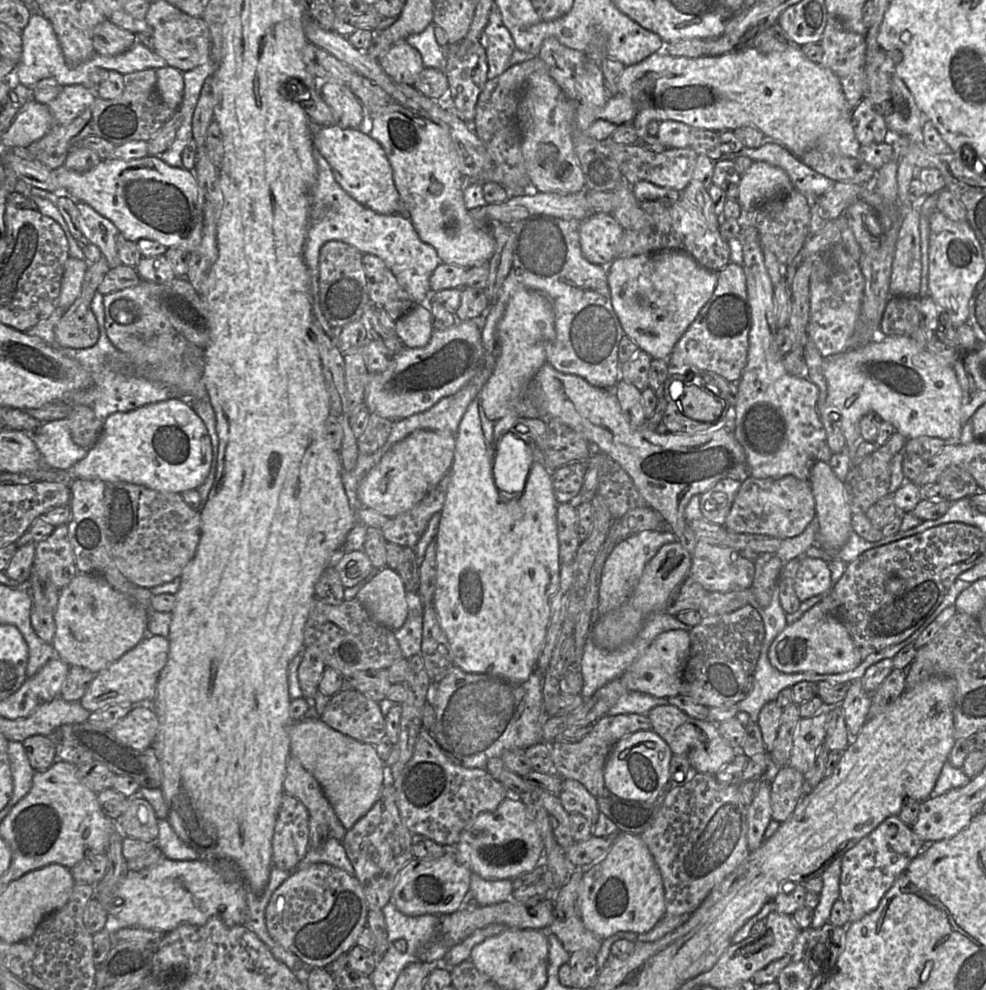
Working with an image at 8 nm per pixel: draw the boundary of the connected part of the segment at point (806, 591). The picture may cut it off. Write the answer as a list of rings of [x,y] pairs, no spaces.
[[[807,555],[802,556],[795,576],[794,590],[801,603],[830,592],[832,583],[828,562]]]

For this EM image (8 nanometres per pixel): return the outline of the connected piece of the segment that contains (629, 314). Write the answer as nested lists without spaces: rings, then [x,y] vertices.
[[[664,249],[637,256],[616,258],[607,267],[607,271],[612,306],[624,334],[652,359],[665,359],[671,354],[677,341],[711,298],[718,279],[718,272],[702,267],[689,253],[679,249]]]

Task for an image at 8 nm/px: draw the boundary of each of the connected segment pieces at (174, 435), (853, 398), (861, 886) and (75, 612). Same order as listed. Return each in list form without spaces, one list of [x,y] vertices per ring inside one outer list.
[[[172,397],[108,416],[97,442],[87,455],[67,470],[55,470],[48,482],[70,484],[76,479],[105,483],[123,481],[180,494],[197,489],[204,482],[211,460],[212,445],[205,424],[188,400]]]
[[[909,336],[876,337],[876,339],[874,339],[873,341],[867,343],[866,345],[864,345],[864,346],[862,346],[860,348],[849,349],[849,350],[844,351],[844,352],[842,352],[840,354],[837,354],[837,355],[831,356],[831,357],[825,357],[825,361],[824,361],[824,375],[825,375],[825,378],[827,380],[827,385],[828,385],[828,396],[827,396],[828,405],[830,405],[834,409],[836,409],[837,412],[840,415],[840,426],[841,426],[841,429],[842,429],[842,432],[843,432],[843,435],[844,435],[844,438],[845,438],[845,444],[846,444],[845,447],[848,448],[849,456],[851,458],[851,466],[852,466],[852,459],[854,458],[854,456],[856,454],[858,446],[860,445],[860,443],[862,441],[864,441],[862,436],[861,436],[860,420],[861,420],[861,418],[864,415],[866,415],[867,413],[870,413],[870,412],[877,413],[881,417],[882,421],[885,421],[885,422],[888,422],[888,423],[892,424],[893,427],[895,428],[895,431],[900,433],[900,434],[902,434],[906,439],[916,438],[916,437],[919,437],[919,436],[929,436],[929,437],[941,438],[947,444],[958,444],[958,443],[960,443],[959,439],[960,439],[960,436],[961,436],[961,433],[962,433],[962,429],[963,429],[963,424],[962,424],[962,421],[961,421],[962,389],[961,389],[961,386],[960,386],[960,384],[958,382],[956,374],[955,374],[955,372],[954,372],[954,370],[953,370],[953,368],[951,366],[948,366],[941,359],[939,359],[934,354],[929,352],[926,347],[920,347],[918,344],[916,344],[913,341],[913,339],[911,339],[911,337],[909,337]]]
[[[892,815],[843,854],[840,899],[845,904],[849,923],[860,920],[878,907],[897,878],[925,846],[926,843],[910,826],[905,824],[898,815]]]
[[[79,573],[60,590],[54,611],[55,655],[69,666],[81,666],[94,674],[106,669],[135,647],[147,634],[146,608],[114,589],[101,575]]]

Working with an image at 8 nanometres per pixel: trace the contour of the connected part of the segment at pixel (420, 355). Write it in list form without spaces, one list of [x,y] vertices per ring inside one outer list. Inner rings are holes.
[[[485,315],[460,321],[445,330],[433,330],[426,346],[403,347],[392,356],[388,368],[368,375],[364,405],[370,413],[396,421],[423,412],[441,399],[457,393],[472,380],[484,365],[481,330]]]

